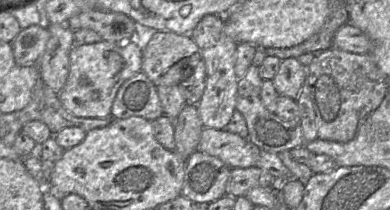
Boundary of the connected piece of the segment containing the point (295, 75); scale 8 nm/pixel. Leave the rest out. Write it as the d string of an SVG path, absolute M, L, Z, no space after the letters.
M288 57L281 60L277 73L271 79L277 93L296 100L305 83L306 70L307 67L297 58Z

